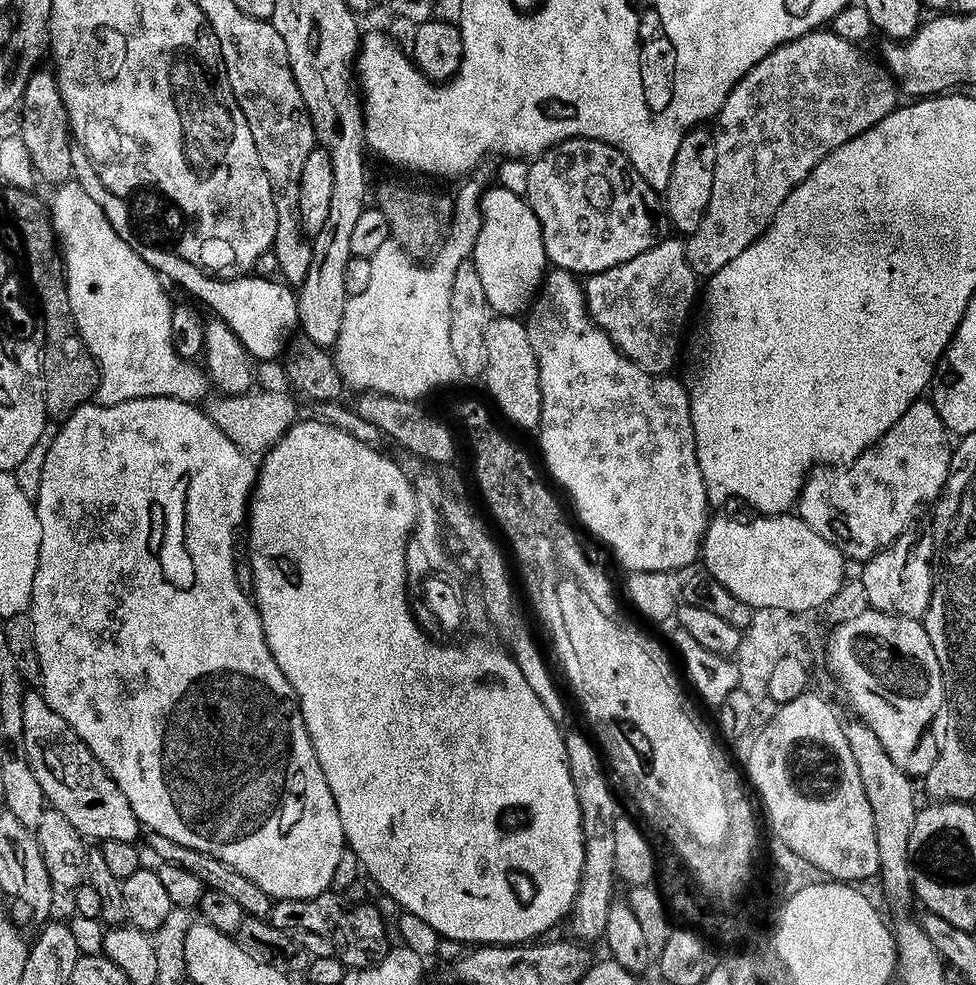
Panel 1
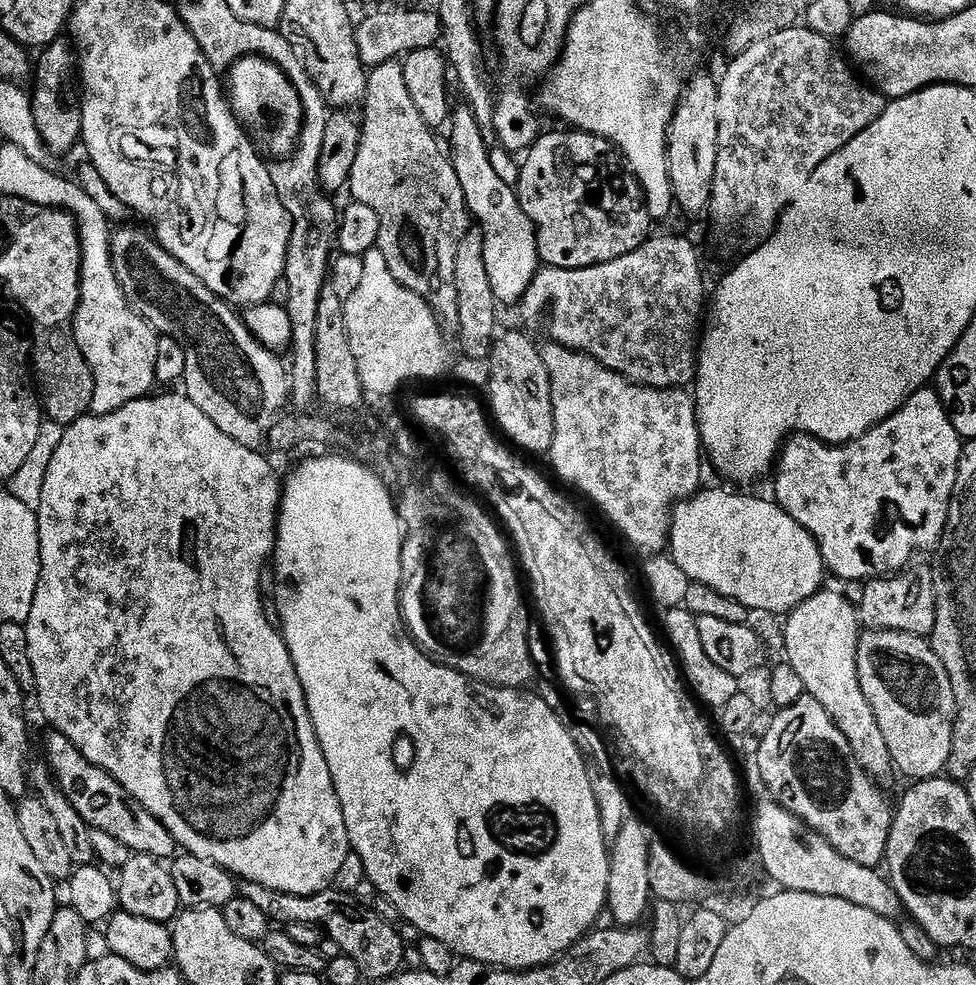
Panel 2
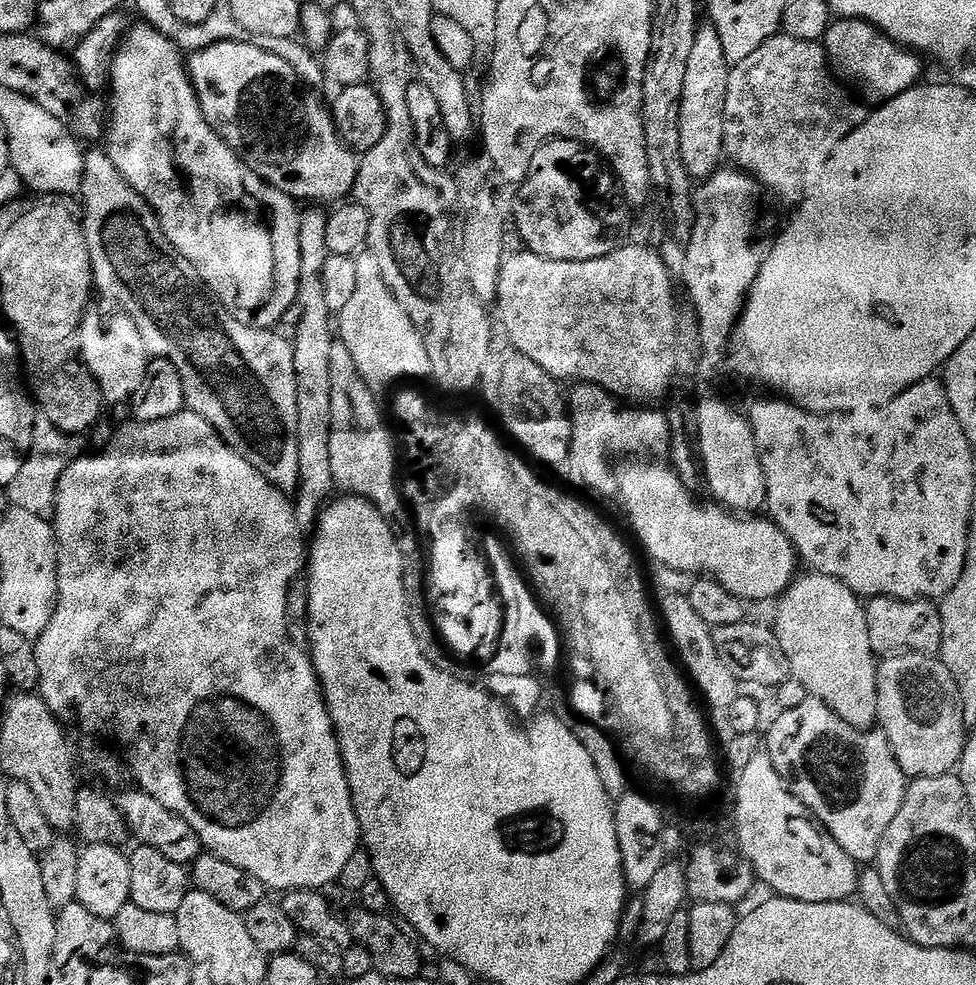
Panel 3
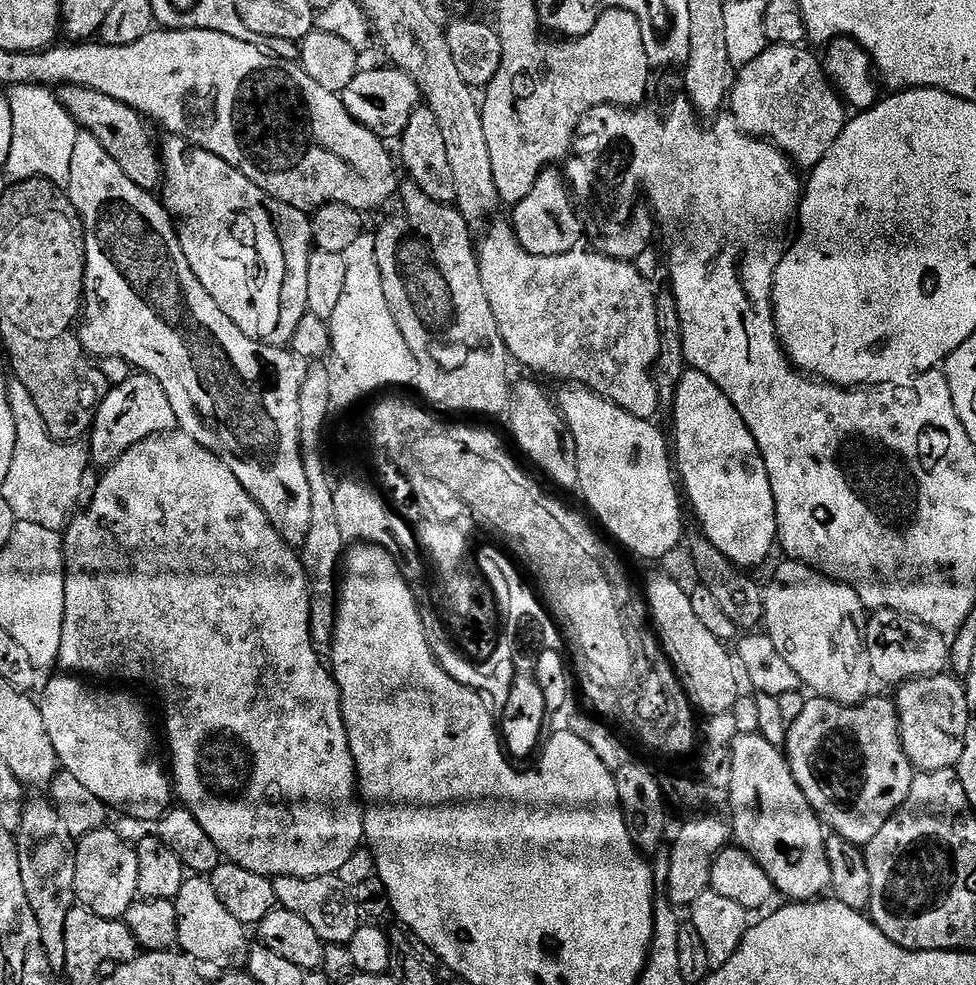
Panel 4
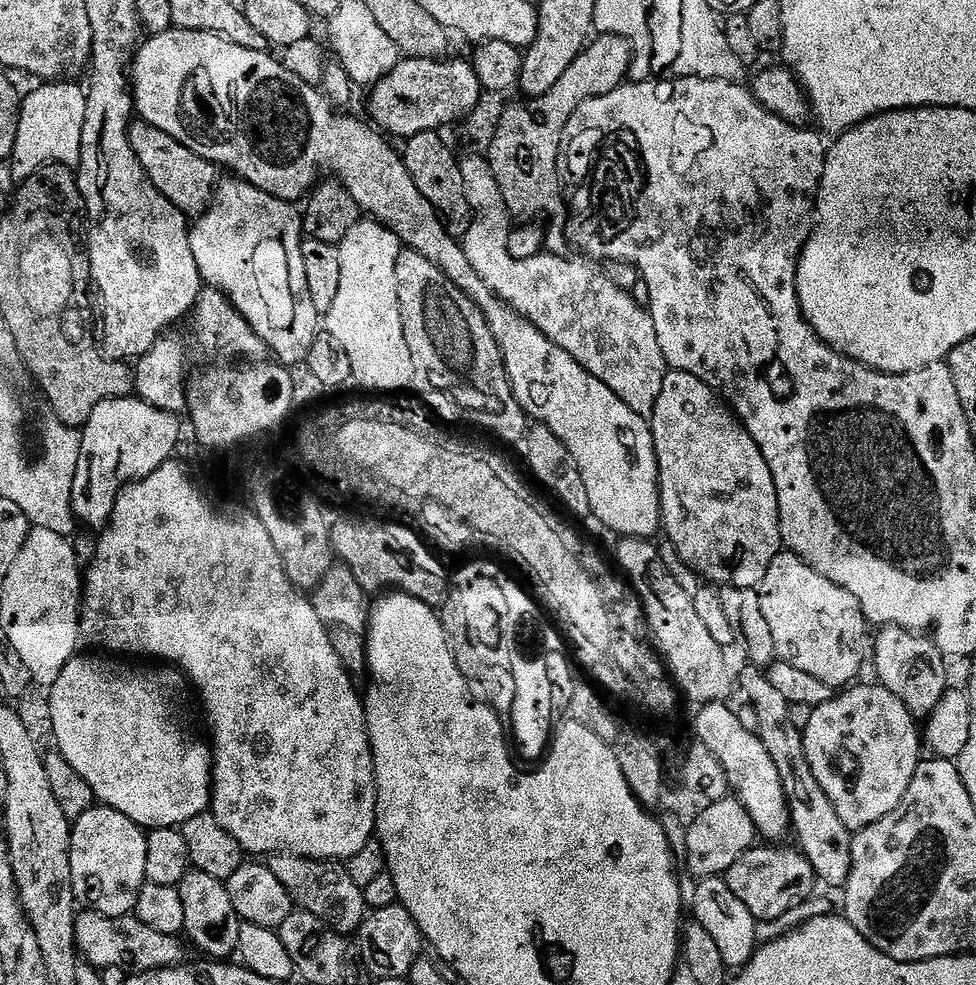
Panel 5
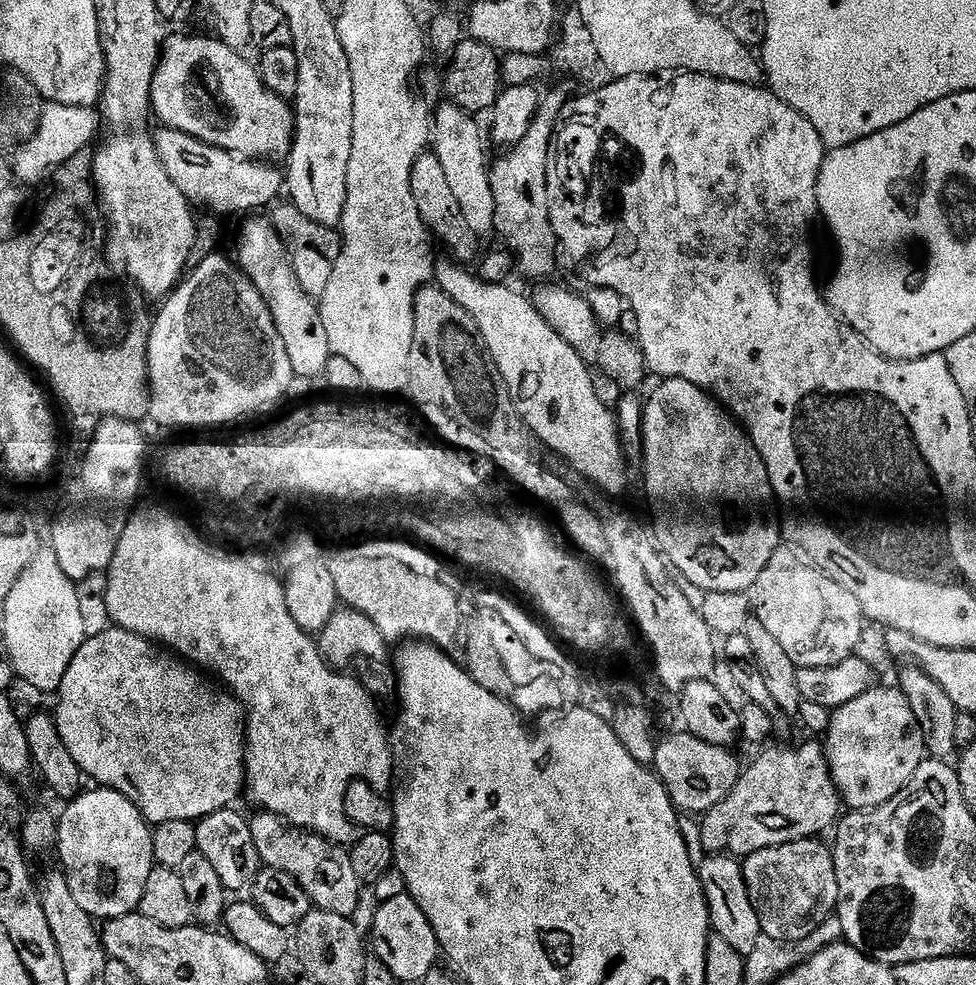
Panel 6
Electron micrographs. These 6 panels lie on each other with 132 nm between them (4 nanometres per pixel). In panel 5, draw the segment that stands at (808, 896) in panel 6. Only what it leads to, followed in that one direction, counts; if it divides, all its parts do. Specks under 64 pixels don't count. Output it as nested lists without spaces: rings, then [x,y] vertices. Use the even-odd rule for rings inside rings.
[[[754,846],[749,852],[742,854],[742,858],[738,858],[738,862],[734,862],[734,866],[730,866],[726,879],[730,890],[734,890],[734,894],[742,902],[742,906],[746,906],[746,910],[750,910],[750,914],[754,914],[756,921],[780,920],[799,900],[804,900],[811,894],[812,887],[817,887],[816,872],[811,868],[810,862],[800,850],[783,852],[780,846],[760,847]]]

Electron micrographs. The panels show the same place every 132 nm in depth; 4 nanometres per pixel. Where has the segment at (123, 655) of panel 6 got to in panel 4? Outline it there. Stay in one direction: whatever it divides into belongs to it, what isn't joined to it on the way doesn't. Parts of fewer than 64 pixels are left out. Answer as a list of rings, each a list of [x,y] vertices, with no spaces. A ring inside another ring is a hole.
[[[60,675],[64,676],[54,677],[45,686],[44,697],[39,697],[38,703],[42,722],[46,722],[46,734],[50,734],[50,742],[54,742],[54,750],[60,759],[61,769],[75,774],[91,793],[96,794],[104,804],[113,809],[140,808],[142,815],[153,815],[152,817],[167,809],[174,800],[174,784],[166,771],[165,761],[163,764],[152,753],[156,740],[152,737],[152,724],[148,721],[147,710],[128,692],[91,688],[90,685],[80,681],[83,679],[79,675]]]

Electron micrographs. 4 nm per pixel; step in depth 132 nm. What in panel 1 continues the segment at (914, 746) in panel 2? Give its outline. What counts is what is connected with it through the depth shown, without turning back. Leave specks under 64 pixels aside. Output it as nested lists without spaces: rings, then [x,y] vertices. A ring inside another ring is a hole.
[[[868,611],[851,619],[845,624],[837,624],[831,629],[832,637],[828,640],[828,664],[834,675],[840,679],[852,708],[859,719],[878,734],[882,746],[886,746],[886,754],[894,758],[898,770],[913,778],[927,778],[930,770],[934,770],[934,762],[940,753],[937,741],[927,740],[924,735],[928,727],[936,720],[936,715],[946,708],[944,699],[944,675],[938,662],[938,654],[934,654],[934,646],[930,642],[930,634],[919,620],[891,616],[885,612]]]

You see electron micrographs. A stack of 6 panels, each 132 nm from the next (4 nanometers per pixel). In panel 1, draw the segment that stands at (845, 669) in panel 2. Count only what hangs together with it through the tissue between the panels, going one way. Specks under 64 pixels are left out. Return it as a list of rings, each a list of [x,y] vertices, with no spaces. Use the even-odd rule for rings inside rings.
[[[850,722],[844,724],[846,742],[850,742],[850,751],[854,754],[854,762],[858,762],[858,774],[862,774],[862,786],[866,786],[866,799],[870,801],[870,810],[874,810],[874,830],[878,838],[878,858],[880,859],[879,883],[884,883],[884,892],[892,900],[904,904],[913,899],[912,890],[912,859],[910,858],[910,834],[914,832],[914,822],[918,811],[916,804],[916,788],[913,777],[907,776],[886,754],[886,746],[878,739],[878,734],[870,730],[870,726],[863,722]]]

